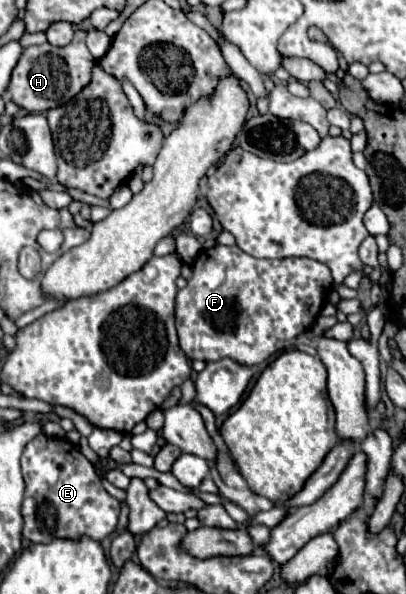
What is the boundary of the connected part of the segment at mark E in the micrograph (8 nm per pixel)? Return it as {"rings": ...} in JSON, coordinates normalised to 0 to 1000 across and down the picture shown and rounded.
{"rings":[[[94,731],[54,761],[54,798],[64,811],[54,848],[54,902],[64,909],[84,916],[118,916],[138,906],[197,909],[212,902],[251,912],[281,896],[296,865],[296,845],[256,825],[232,781],[212,774],[187,747],[167,744],[163,737]]]}

